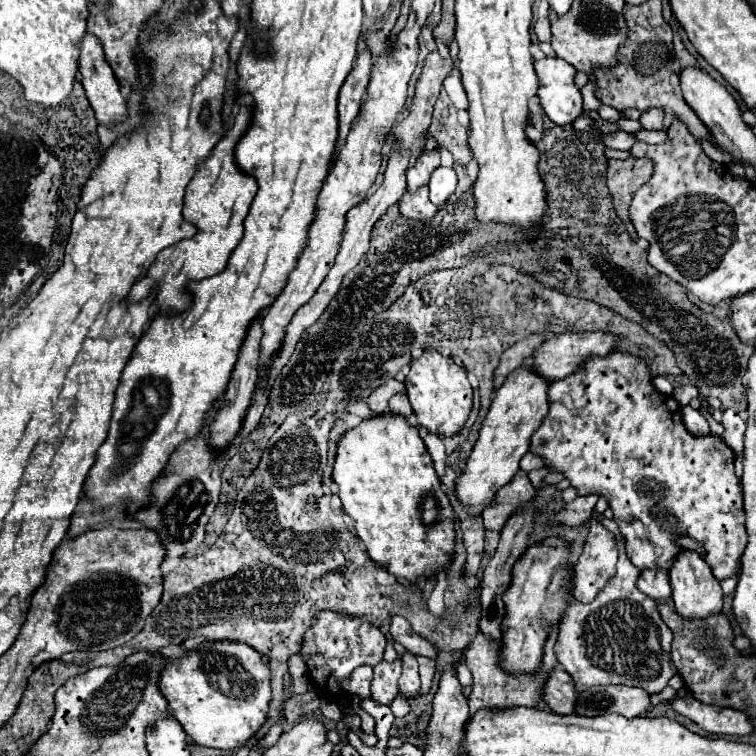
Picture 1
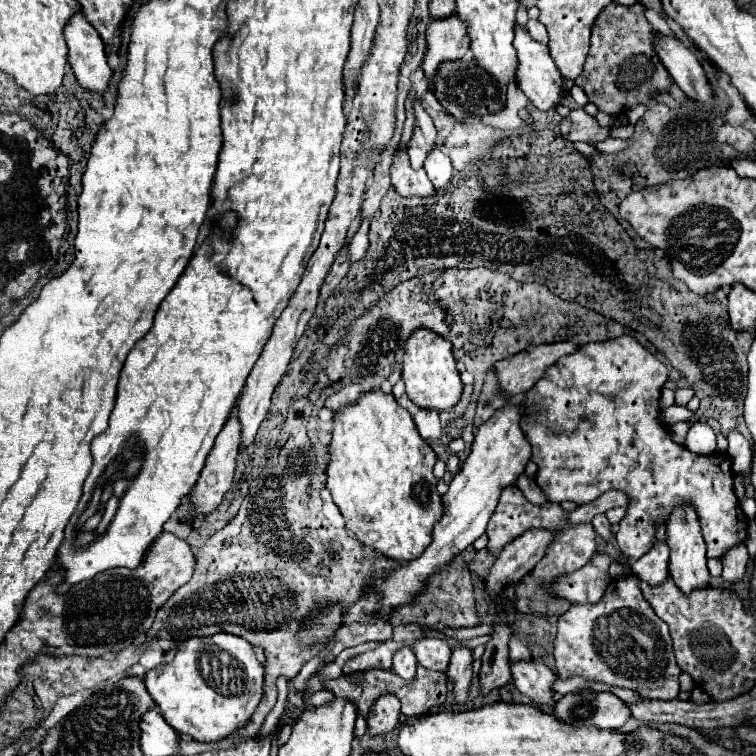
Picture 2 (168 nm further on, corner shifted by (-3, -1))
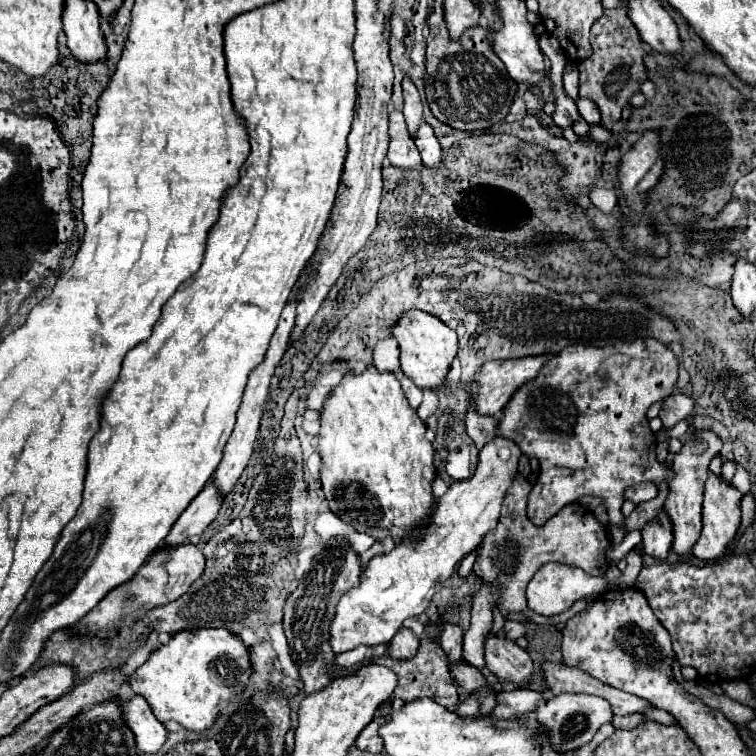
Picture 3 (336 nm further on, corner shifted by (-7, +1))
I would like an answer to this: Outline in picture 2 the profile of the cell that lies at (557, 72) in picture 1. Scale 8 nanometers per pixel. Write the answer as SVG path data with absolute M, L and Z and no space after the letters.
M515 24L515 40L513 46L517 50L517 86L523 90L523 94L539 108L539 110L553 110L559 104L559 98L563 94L561 90L561 82L563 76L557 70L547 46L539 44L537 40L531 38L531 34L527 32L527 28L521 28L519 24Z

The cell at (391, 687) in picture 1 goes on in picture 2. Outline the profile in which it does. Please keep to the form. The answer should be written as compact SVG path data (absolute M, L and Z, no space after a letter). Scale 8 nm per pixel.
M385 694L381 696L373 708L369 710L369 716L367 716L367 726L369 726L369 734L371 736L383 736L383 734L389 734L397 724L399 724L399 718L401 718L401 704L399 700L391 694Z

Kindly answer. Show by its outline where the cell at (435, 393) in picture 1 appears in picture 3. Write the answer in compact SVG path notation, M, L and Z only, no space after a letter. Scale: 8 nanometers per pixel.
M409 310L395 324L393 336L397 338L401 348L401 370L417 388L437 390L439 386L445 384L451 362L457 356L457 334L451 328L447 328L439 318L427 312Z

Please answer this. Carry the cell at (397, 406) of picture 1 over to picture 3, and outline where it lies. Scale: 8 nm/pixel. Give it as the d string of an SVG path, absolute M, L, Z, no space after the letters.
M401 378L401 388L405 392L405 398L409 400L409 406L411 408L419 408L421 398L423 398L423 392L409 378Z

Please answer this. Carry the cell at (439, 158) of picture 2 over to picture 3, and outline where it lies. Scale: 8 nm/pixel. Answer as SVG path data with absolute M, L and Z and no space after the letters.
M423 124L423 126L421 126L421 130L419 130L417 138L415 138L415 144L417 144L419 152L421 152L423 164L425 164L427 168L437 170L437 168L441 166L441 162L443 162L443 158L441 158L441 152L443 152L443 150L441 150L441 144L439 144L439 140L435 138L435 134L433 134L433 130L431 130L429 124Z

